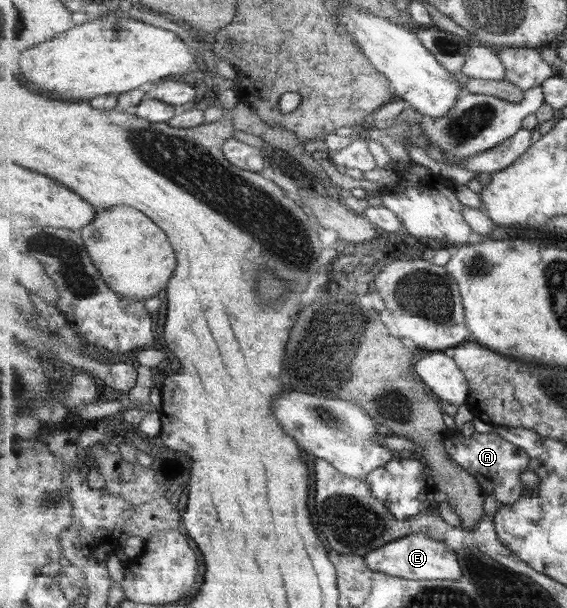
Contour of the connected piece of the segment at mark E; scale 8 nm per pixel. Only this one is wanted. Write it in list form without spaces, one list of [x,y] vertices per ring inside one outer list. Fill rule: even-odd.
[[[417,532],[411,536],[405,536],[401,540],[395,540],[385,547],[370,553],[365,560],[370,569],[375,572],[388,573],[408,580],[461,580],[464,579],[463,567],[458,555],[453,548],[443,544],[439,540],[433,540],[423,532]]]

